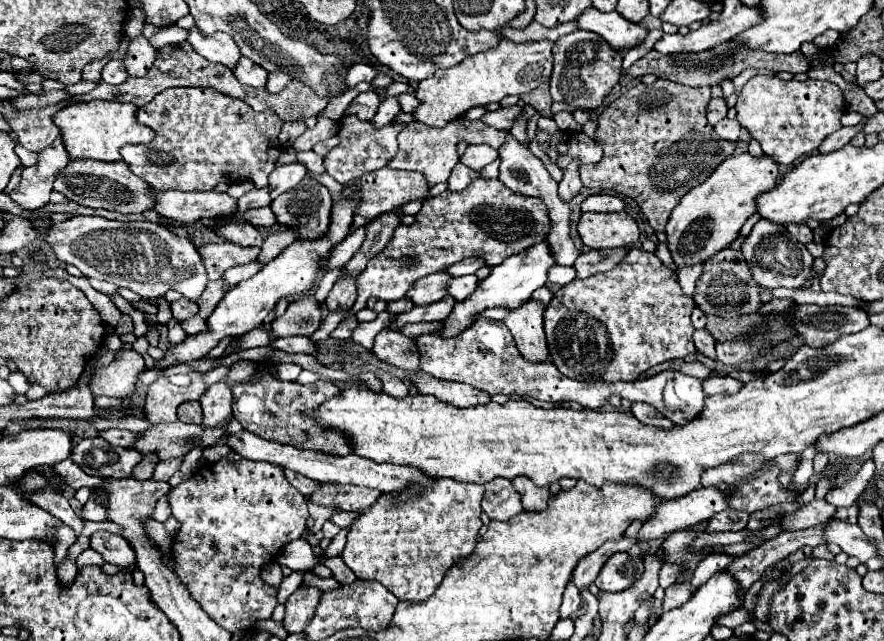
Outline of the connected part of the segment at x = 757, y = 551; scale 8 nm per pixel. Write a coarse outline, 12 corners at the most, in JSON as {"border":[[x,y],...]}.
{"border":[[825,524],[781,532],[765,540],[727,570],[743,590],[767,566],[803,546],[825,544]]}

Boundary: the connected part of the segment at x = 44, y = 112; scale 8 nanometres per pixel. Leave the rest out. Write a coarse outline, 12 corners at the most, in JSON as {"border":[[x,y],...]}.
{"border":[[5,100],[3,116],[31,152],[49,146],[59,130],[57,106],[17,112]]}

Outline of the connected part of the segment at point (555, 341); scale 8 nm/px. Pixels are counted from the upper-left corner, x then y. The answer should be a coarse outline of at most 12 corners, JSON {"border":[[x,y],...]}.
{"border":[[629,248],[559,288],[549,360],[627,382],[695,354],[675,270]]}

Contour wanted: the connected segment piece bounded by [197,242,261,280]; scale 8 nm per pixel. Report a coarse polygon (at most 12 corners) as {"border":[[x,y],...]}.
{"border":[[237,244],[199,246],[207,278],[257,260],[261,248]]}

